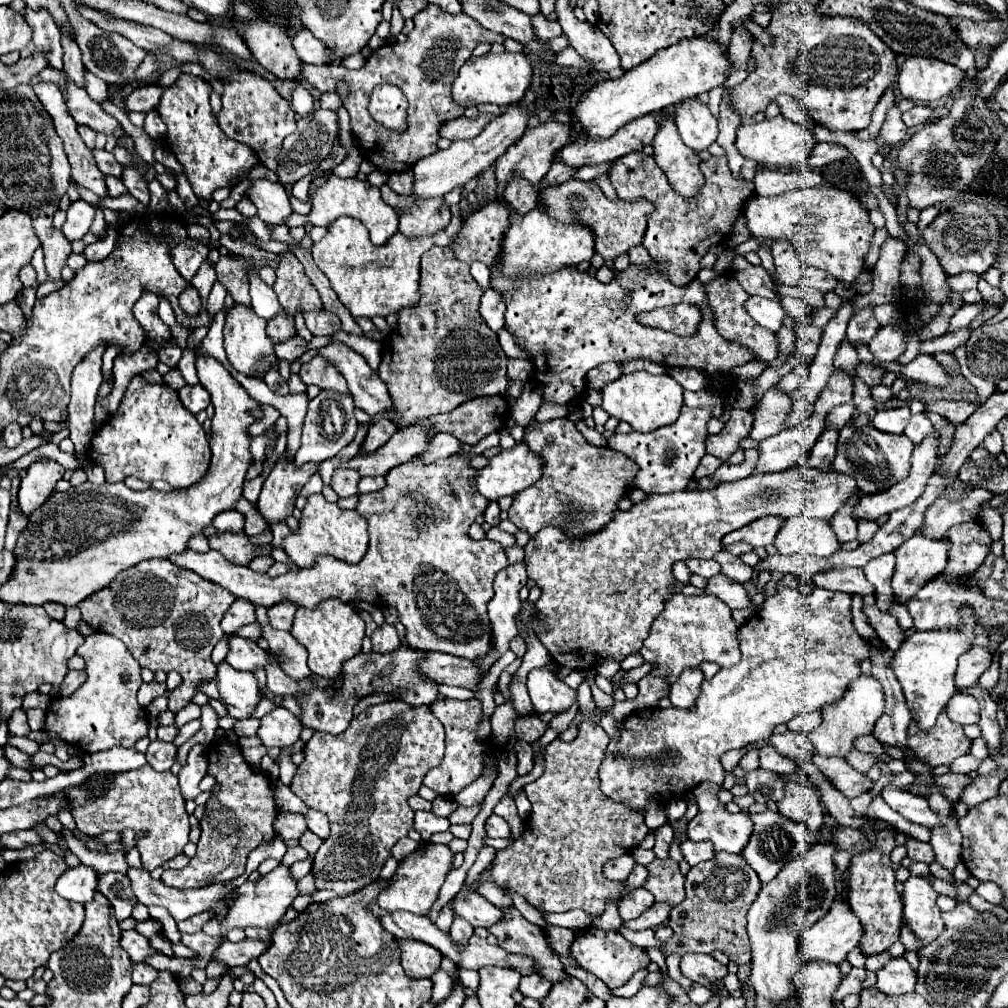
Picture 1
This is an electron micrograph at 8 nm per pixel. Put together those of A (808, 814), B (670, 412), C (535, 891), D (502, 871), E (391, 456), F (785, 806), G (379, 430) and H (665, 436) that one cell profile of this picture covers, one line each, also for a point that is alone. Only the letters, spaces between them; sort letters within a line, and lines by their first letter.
A F
B
C D
E
G
H

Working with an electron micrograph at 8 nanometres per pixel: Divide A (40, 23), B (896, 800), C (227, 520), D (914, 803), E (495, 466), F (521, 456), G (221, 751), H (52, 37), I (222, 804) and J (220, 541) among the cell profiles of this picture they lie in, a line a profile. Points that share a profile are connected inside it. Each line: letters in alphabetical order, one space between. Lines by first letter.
A H
B D
C
E F
G I
J

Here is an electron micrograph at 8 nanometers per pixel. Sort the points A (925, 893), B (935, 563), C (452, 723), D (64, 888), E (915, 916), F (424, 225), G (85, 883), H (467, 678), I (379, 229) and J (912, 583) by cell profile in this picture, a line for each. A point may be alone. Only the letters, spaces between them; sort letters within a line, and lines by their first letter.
A E
B J
C
D G
F
H
I

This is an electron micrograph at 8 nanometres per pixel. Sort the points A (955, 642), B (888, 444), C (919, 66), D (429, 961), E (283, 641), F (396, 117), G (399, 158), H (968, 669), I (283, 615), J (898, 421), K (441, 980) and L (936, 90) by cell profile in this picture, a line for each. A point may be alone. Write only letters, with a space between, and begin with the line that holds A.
A
B
C L
D
E
F
G
H
I
J
K

